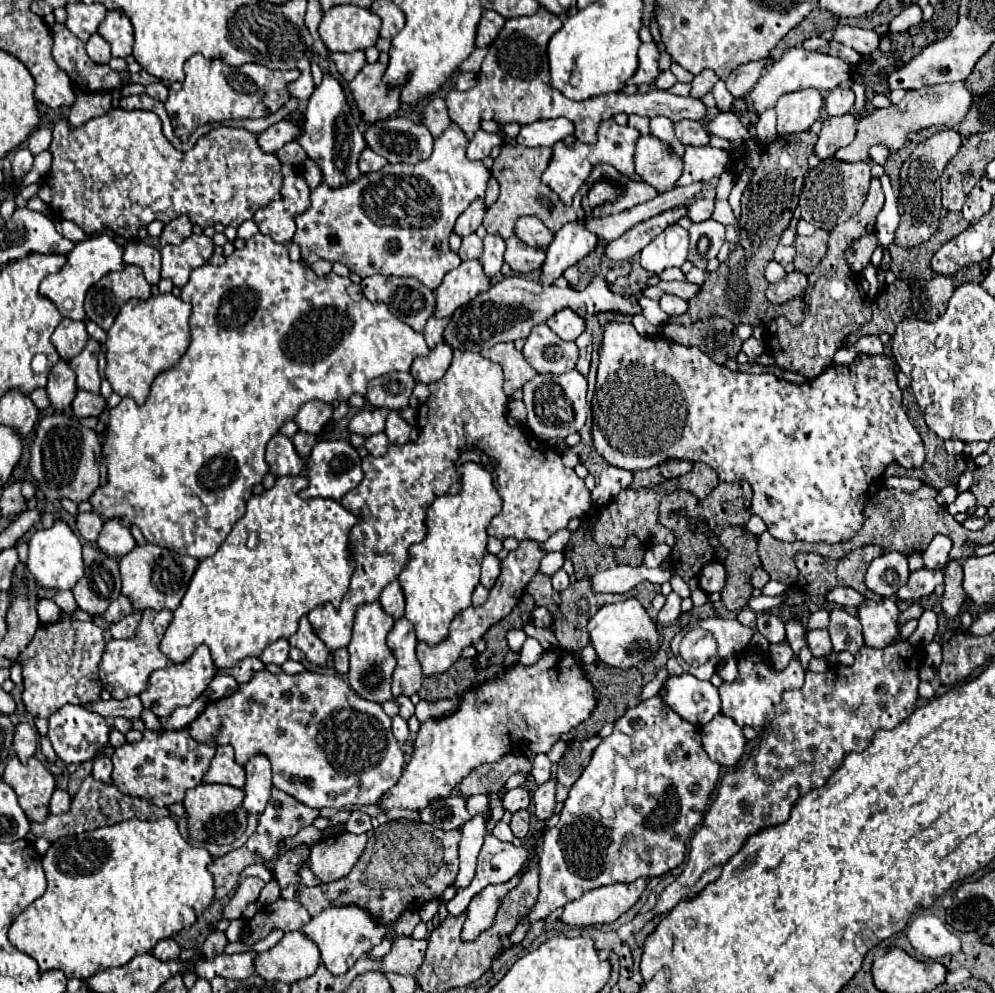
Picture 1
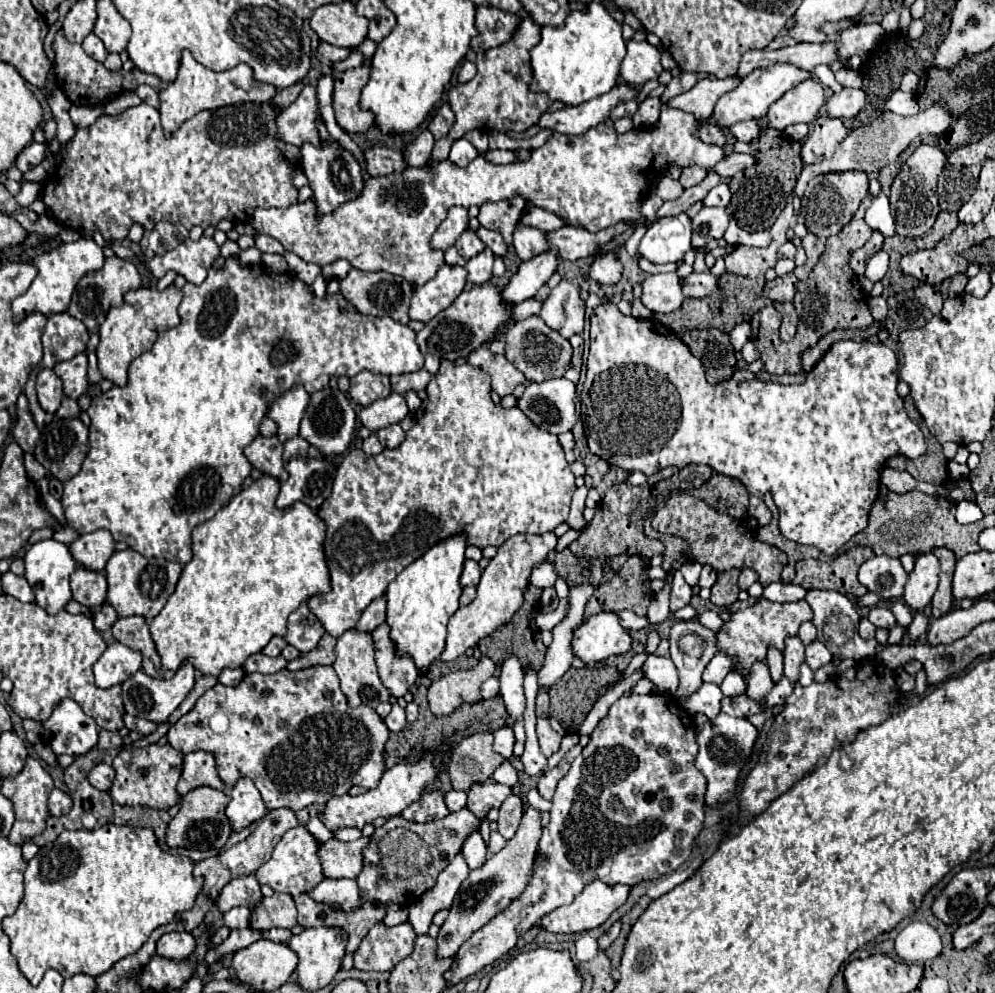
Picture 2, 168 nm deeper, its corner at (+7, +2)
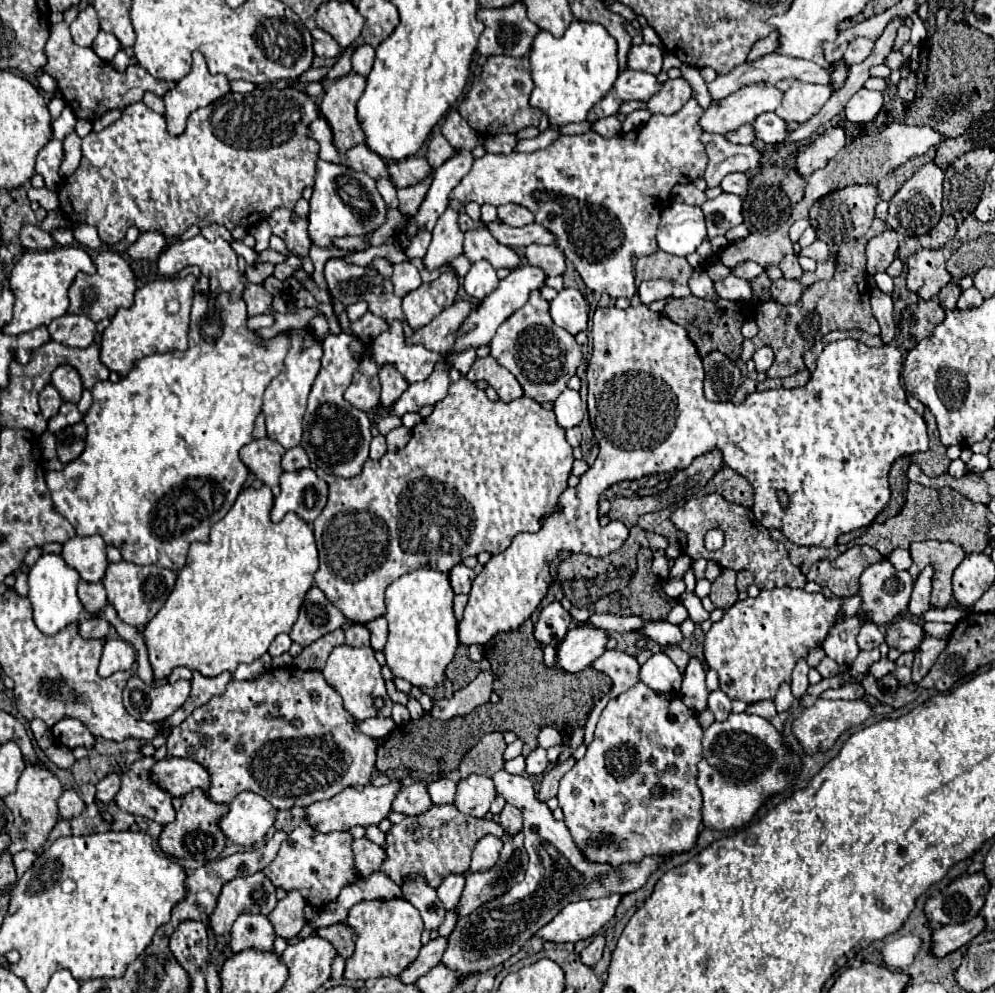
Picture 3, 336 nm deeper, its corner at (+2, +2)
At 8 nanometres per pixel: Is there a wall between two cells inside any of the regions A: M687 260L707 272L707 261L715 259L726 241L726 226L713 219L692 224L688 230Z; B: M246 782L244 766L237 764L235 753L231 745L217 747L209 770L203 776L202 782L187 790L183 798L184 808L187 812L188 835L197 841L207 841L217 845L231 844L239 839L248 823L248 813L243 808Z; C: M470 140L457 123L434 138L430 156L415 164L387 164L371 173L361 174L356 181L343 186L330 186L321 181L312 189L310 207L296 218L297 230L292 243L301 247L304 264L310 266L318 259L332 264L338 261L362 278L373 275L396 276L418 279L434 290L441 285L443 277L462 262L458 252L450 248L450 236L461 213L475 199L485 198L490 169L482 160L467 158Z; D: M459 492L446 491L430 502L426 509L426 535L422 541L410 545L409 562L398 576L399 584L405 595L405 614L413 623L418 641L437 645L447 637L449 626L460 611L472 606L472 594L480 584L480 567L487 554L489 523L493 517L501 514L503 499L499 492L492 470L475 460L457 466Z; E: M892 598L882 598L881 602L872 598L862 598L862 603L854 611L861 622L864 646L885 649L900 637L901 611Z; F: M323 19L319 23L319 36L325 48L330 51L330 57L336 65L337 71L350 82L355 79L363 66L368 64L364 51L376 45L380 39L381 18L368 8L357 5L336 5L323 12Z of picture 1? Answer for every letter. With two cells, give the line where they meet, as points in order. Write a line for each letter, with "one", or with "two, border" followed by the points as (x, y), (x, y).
A: one
B: two, border (202, 782), (232, 784), (242, 789)
C: one
D: one
E: one
F: two, border (363, 52), (358, 49), (352, 52), (337, 51), (330, 54)

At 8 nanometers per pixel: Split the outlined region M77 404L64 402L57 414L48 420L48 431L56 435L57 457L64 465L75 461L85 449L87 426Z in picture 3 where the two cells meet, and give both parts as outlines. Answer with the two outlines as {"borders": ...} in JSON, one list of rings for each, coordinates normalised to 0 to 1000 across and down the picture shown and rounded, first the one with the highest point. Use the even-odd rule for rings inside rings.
{"borders":[[[[64,405],[57,417],[48,423],[48,434],[57,437],[58,434],[63,433],[64,430],[75,428],[83,423],[84,418],[81,418],[77,407],[71,405]]],[[[83,423],[75,426],[75,428],[64,430],[55,438],[57,440],[57,460],[63,469],[75,464],[83,456],[87,438],[87,429]]]]}

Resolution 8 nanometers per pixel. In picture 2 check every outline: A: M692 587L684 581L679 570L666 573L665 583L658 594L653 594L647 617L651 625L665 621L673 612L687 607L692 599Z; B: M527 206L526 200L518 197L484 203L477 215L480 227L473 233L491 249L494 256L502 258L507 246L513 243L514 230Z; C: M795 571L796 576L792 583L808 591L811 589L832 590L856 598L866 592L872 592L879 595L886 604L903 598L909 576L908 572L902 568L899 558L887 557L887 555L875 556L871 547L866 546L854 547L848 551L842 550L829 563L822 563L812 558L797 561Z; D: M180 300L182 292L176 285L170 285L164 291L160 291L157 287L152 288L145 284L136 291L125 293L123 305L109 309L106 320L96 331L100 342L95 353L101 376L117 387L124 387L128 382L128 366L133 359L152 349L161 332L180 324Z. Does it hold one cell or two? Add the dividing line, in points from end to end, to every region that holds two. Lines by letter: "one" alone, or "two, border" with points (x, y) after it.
A: two, border (673, 574), (668, 595), (668, 607), (671, 613)
B: two, border (480, 226), (495, 230), (507, 245)
C: two, border (875, 556), (868, 558), (857, 570), (857, 580), (867, 591)
D: one

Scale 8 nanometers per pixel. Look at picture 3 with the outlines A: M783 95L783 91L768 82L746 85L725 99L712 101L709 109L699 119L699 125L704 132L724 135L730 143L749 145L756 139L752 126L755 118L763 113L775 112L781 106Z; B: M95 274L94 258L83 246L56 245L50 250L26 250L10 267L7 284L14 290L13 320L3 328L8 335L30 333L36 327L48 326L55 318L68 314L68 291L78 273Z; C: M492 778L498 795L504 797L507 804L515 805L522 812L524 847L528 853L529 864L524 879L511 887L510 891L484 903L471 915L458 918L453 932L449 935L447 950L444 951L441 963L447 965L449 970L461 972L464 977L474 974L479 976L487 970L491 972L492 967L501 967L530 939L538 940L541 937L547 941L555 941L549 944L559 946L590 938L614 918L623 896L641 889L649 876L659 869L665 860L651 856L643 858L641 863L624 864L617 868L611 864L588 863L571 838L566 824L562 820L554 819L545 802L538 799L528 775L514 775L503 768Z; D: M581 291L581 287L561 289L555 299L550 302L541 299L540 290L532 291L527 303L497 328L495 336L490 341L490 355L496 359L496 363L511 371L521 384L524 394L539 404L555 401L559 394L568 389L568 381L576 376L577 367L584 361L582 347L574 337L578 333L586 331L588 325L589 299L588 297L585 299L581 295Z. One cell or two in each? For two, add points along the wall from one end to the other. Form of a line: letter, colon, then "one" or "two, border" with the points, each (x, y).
A: two, border (751, 124), (743, 124), (723, 134)
B: one
C: two, border (622, 896), (618, 892), (610, 892), (605, 896), (569, 902), (535, 934), (535, 938)
D: two, border (550, 302), (550, 318), (557, 325), (574, 335)

